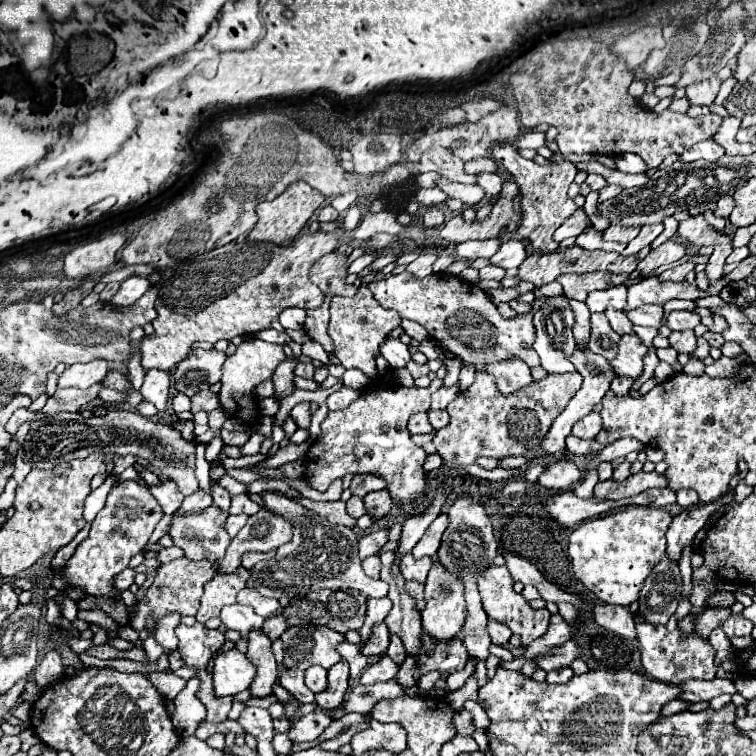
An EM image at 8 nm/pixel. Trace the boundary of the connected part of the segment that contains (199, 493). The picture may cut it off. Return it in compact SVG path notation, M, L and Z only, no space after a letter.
M199 489L193 495L185 497L185 501L183 501L183 505L181 505L181 509L177 513L181 513L181 515L193 515L193 513L199 513L199 511L207 509L211 503L213 503L211 496L202 489Z

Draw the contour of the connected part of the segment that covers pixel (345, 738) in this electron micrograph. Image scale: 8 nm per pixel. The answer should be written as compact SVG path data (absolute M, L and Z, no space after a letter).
M360 722L355 726L349 728L346 732L342 732L338 734L336 737L330 740L326 740L318 745L323 750L326 751L339 751L339 749L345 745L350 743L351 737L359 731L362 731L367 727L366 722Z

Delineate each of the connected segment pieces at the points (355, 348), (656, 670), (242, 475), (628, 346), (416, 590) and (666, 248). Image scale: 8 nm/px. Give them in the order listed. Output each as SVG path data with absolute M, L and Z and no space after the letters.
M361 285L355 297L333 297L331 301L331 321L329 335L335 343L335 357L345 369L359 369L369 380L379 379L375 357L379 355L379 345L387 339L387 335L401 325L401 317L397 311L383 309L367 285Z
M639 611L633 615L633 619L637 627L637 641L641 645L641 665L653 679L665 683L681 683L685 679L715 679L715 649L697 631L667 631L665 625L659 627L655 623L643 623L643 615L639 615Z
M231 468L231 469L228 469L226 473L232 478L234 478L235 480L237 480L238 482L241 482L244 484L249 484L259 479L267 480L267 478L263 477L261 474L252 472L246 469Z
M623 335L619 341L619 353L611 361L613 369L619 377L631 377L637 379L643 371L643 355L647 353L647 347L637 335Z
M407 581L407 583L405 583L405 589L407 589L407 593L409 593L411 597L415 597L417 609L423 609L423 607L427 605L427 601L425 601L425 597L423 597L423 585L421 585L421 583Z
M669 239L669 241L665 241L665 243L661 243L659 247L651 249L651 253L649 253L645 259L639 261L637 269L639 269L641 275L647 275L649 271L653 271L653 269L659 267L659 265L665 265L665 263L673 263L673 261L683 259L685 253L687 253L687 247L685 247L683 243Z

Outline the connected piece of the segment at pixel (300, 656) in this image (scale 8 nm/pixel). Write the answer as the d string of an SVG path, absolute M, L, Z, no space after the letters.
M289 627L281 635L285 643L285 667L309 669L311 665L321 665L323 669L331 669L341 661L337 653L337 645L345 641L345 637L329 627Z

